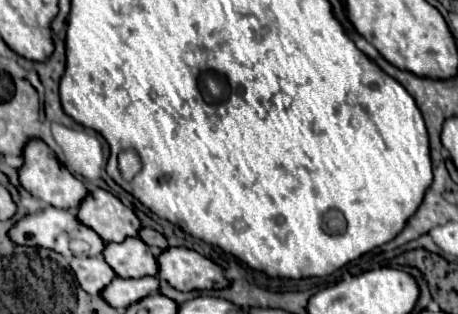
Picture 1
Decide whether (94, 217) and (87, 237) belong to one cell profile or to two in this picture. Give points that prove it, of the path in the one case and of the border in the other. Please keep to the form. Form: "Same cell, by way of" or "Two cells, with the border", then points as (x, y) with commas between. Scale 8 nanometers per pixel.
Two cells, with the border (77, 213), (78, 220), (80, 220), (82, 224), (86, 224), (86, 226), (92, 228), (92, 230), (94, 230), (96, 234), (99, 234), (107, 243)

